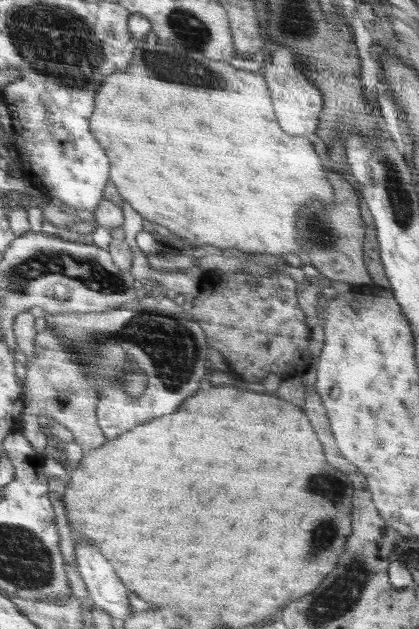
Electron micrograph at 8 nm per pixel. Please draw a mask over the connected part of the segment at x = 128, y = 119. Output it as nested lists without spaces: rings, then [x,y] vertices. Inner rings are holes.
[[[161,42],[161,44],[156,44],[155,46],[143,46],[143,48],[137,49],[134,61],[127,67],[127,70],[117,72],[115,76],[107,78],[103,90],[99,90],[97,110],[95,110],[95,118],[91,118],[91,128],[93,128],[93,134],[99,138],[99,142],[105,146],[107,154],[111,154],[111,160],[113,160],[111,180],[119,188],[124,200],[129,202],[148,221],[171,228],[172,232],[185,239],[192,247],[211,245],[225,250],[230,248],[247,249],[249,254],[265,252],[274,255],[291,253],[302,256],[302,252],[299,252],[299,248],[295,244],[297,242],[297,232],[295,230],[299,229],[295,228],[295,214],[297,214],[297,210],[301,210],[303,204],[313,200],[313,198],[317,198],[324,205],[331,204],[334,199],[334,187],[325,180],[325,172],[323,172],[324,162],[321,162],[319,156],[313,152],[313,144],[306,137],[287,134],[286,131],[283,132],[279,128],[269,84],[267,84],[266,79],[259,72],[255,74],[253,72],[245,72],[245,70],[241,72],[241,70],[235,70],[233,66],[229,66],[227,62],[215,62],[215,60],[209,60],[209,58],[201,60],[203,64],[209,66],[211,74],[217,74],[221,78],[221,82],[219,82],[215,76],[211,76],[201,66],[201,62],[197,62],[197,58],[199,58],[197,52],[191,52],[187,48],[181,50],[181,48],[173,46],[173,44]]]

